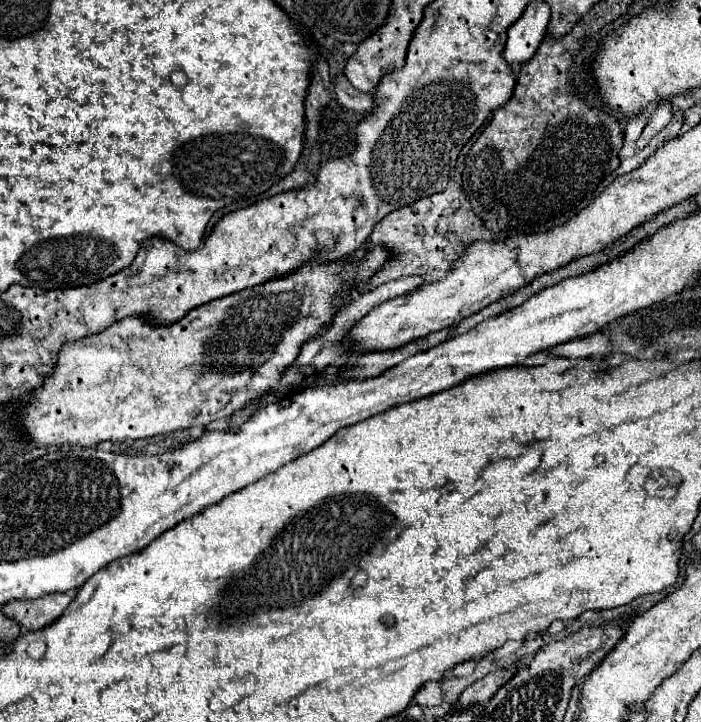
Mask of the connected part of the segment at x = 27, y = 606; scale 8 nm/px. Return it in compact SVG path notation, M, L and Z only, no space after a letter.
M69 592L43 596L33 602L23 602L23 600L11 602L7 604L7 616L19 622L23 632L41 630L53 624L71 602L73 602L73 596Z

